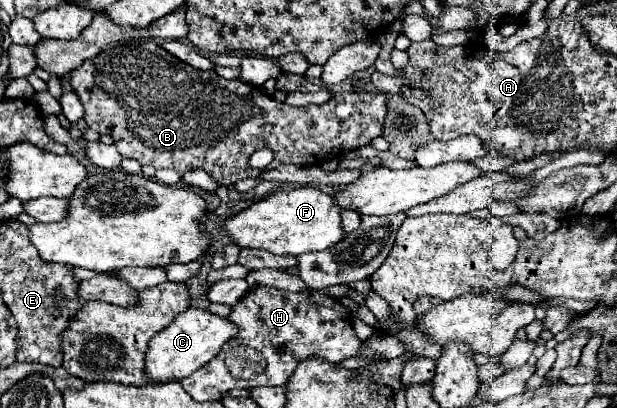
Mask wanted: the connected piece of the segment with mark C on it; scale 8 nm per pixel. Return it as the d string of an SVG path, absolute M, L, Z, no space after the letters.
M189 308L181 312L167 328L163 328L159 334L151 338L149 350L147 350L147 376L157 382L169 382L171 378L185 378L193 374L197 368L207 364L211 358L215 358L221 350L221 346L235 336L237 328L227 318L215 316L209 310L201 308Z

